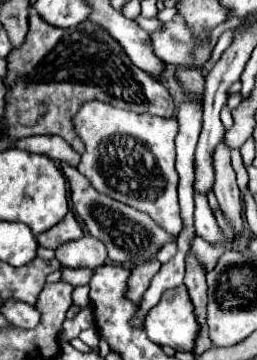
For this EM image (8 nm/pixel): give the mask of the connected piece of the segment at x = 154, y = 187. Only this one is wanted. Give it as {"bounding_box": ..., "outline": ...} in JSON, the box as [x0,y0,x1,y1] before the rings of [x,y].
{"bounding_box":[73,101,181,231],"outline":[[[85,101],[73,119],[73,129],[85,143],[77,169],[89,179],[95,191],[147,211],[165,231],[181,231],[179,199],[175,175],[175,135],[179,131],[177,113],[173,117],[139,115],[117,109],[103,101]]]}

